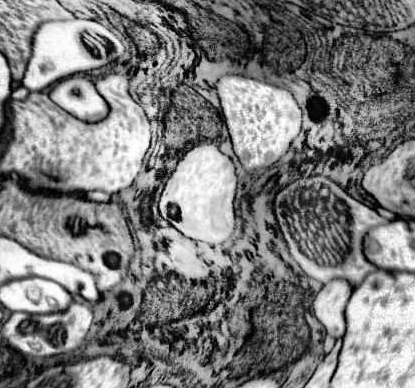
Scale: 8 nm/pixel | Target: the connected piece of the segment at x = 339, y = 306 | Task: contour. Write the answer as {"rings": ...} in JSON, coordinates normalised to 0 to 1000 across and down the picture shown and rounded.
{"rings":[[[827,722],[788,727],[773,753],[754,773],[754,809],[783,840],[788,861],[807,871],[807,861],[831,861],[831,789],[851,753],[851,737]]]}

